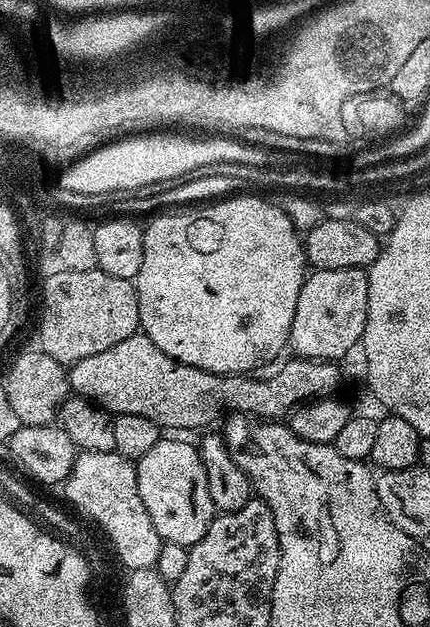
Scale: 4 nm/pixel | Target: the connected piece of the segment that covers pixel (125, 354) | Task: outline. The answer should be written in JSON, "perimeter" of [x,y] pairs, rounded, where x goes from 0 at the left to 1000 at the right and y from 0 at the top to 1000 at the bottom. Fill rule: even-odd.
{"perimeter":[[[316,530],[300,536],[300,542],[281,542],[281,549],[263,549],[263,555],[226,561],[226,568],[198,568],[198,574],[163,579],[160,616],[181,633],[209,635],[260,663],[337,663],[337,670],[356,670],[356,676],[388,689],[470,687],[481,683],[470,679],[507,675],[530,657],[649,670],[716,638],[781,627],[791,587],[781,579],[693,568],[679,573],[679,577],[660,581],[651,596],[633,603],[563,596],[512,600],[384,568],[384,561],[374,561],[342,533]]]}

